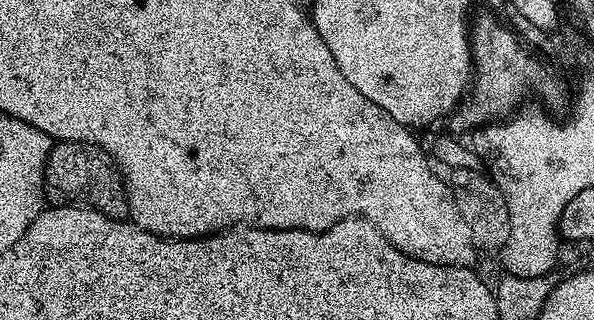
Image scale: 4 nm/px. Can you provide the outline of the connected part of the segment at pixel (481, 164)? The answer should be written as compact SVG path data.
M467 92L461 97L456 97L455 110L448 122L452 124L451 135L457 137L462 145L468 146L470 150L474 150L476 165L472 167L472 171L463 174L460 169L447 168L444 172L445 191L450 193L453 207L456 207L457 213L464 220L467 235L471 241L472 259L467 263L443 263L442 267L446 273L454 273L456 271L467 271L478 274L478 278L486 285L491 285L494 278L491 278L492 264L499 265L501 269L507 265L507 248L512 238L512 208L510 208L510 198L504 190L504 186L497 180L496 170L492 167L487 152L476 143L476 138L480 132L488 131L488 128L504 127L506 124L512 124L513 121L519 119L523 107L514 102L503 108L503 111L492 112L489 116L481 116L479 119L472 119L470 115L476 104L476 98L471 92Z

